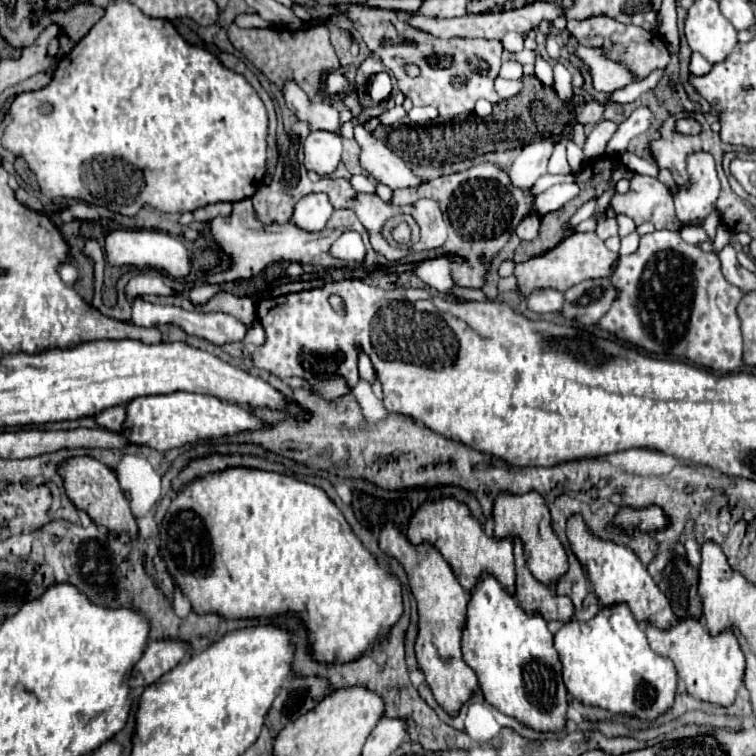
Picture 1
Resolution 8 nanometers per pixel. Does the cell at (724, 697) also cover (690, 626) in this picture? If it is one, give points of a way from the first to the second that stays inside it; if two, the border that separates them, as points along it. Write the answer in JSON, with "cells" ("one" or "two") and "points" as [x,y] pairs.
{"cells":"one","points":[[696,640]]}

